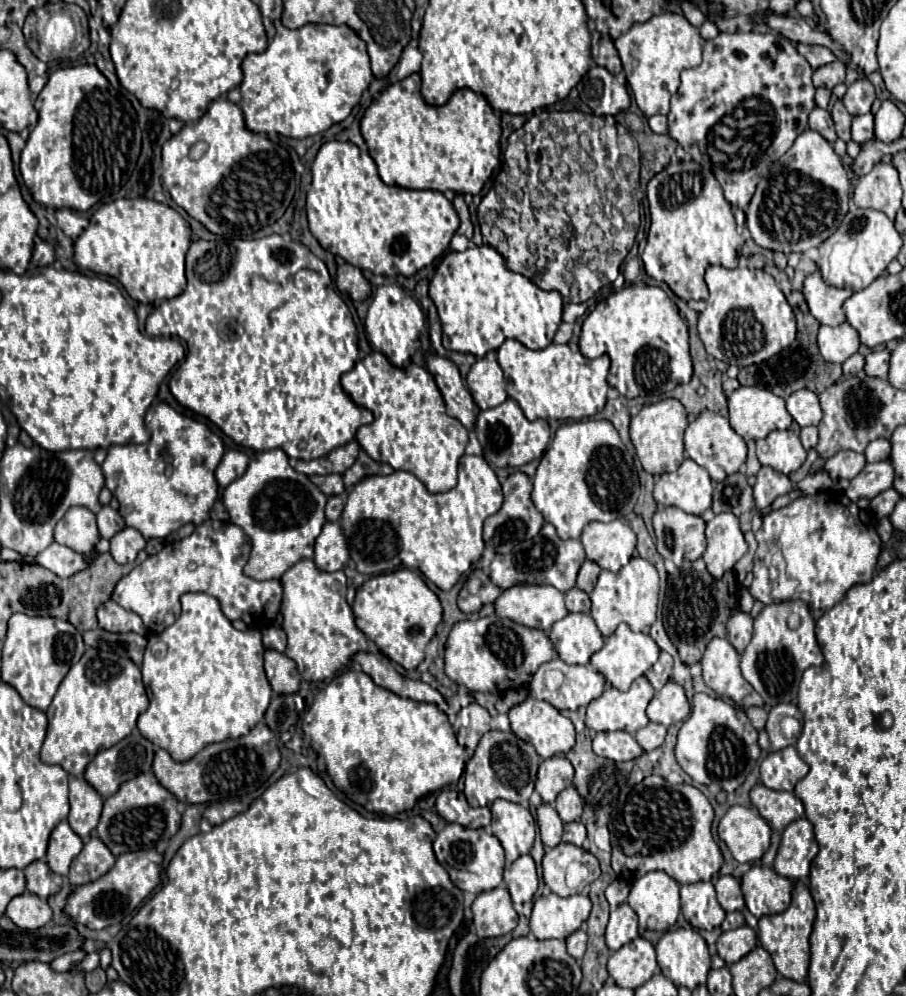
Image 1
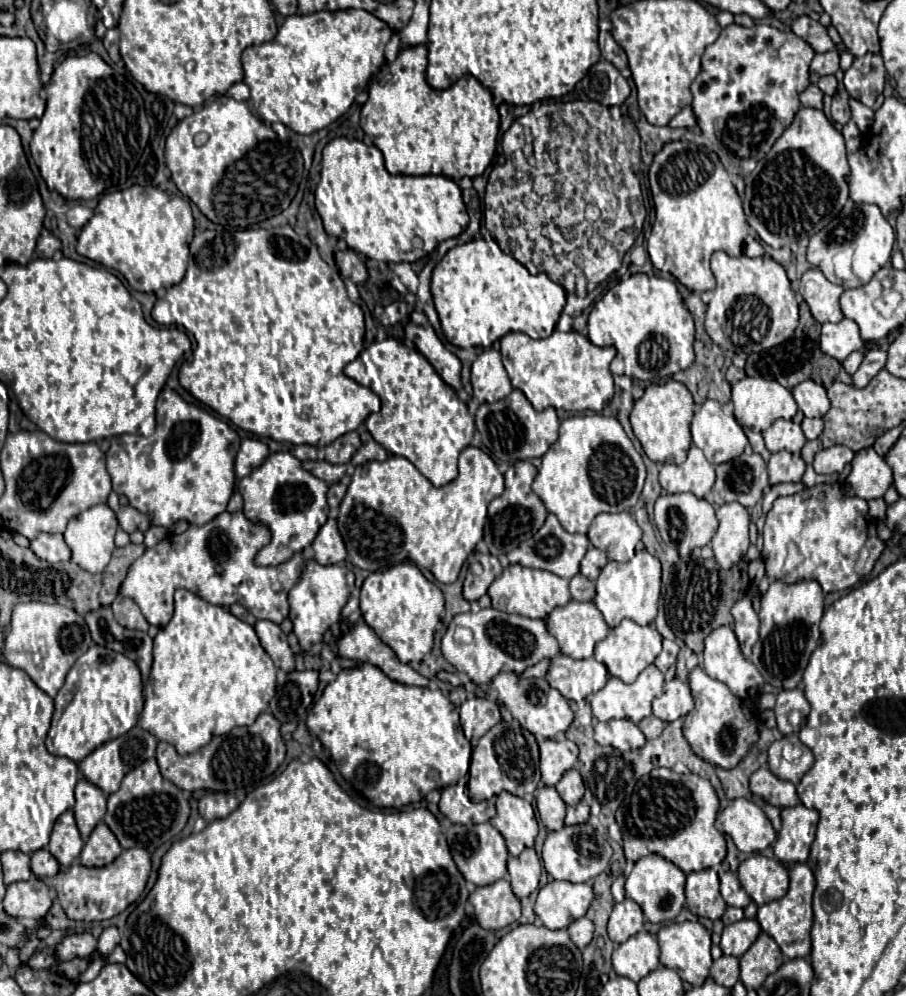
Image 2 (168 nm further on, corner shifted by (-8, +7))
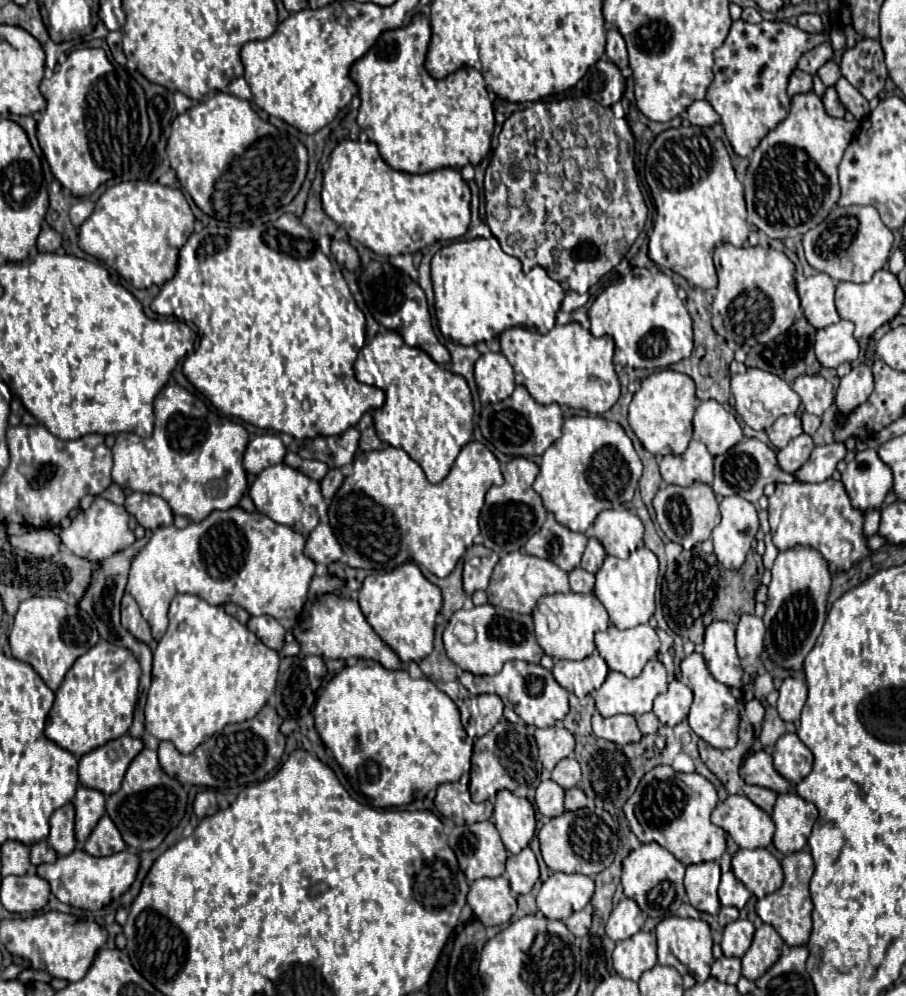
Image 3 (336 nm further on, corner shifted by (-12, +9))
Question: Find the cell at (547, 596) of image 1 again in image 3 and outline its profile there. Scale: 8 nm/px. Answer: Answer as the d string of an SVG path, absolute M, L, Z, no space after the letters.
M519 550L509 552L507 556L503 556L497 562L493 576L491 576L491 584L487 588L489 604L519 612L519 614L531 614L537 608L539 598L543 598L547 594L559 594L559 592L561 594L571 592L567 574L563 570L559 570L551 560L529 556L529 554L523 554Z

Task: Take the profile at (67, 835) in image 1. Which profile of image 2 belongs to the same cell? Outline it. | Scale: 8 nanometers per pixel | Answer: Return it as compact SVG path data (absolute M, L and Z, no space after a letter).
M67 810L59 816L59 820L55 822L55 828L51 832L51 842L49 842L49 852L59 860L59 864L71 866L73 860L81 854L83 848L83 840L79 836L79 830L75 826L75 818L73 812Z

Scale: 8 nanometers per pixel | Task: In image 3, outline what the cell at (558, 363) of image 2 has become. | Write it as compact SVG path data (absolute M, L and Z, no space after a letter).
M569 322L565 326L557 324L547 334L527 328L509 328L501 334L501 352L513 366L515 384L525 386L539 404L567 404L569 408L583 408L591 414L607 412L619 399L619 380L613 368L613 350L615 344L609 336L595 338L577 322Z

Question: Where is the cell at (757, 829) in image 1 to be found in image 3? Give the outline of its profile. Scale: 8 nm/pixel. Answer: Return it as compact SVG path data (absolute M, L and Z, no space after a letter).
M729 796L725 802L719 802L711 822L723 828L741 848L765 848L773 842L773 818L747 796Z

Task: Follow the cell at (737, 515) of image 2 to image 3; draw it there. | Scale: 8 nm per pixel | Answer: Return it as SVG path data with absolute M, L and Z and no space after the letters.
M741 496L723 498L719 508L723 518L711 536L715 556L725 568L739 568L759 530L757 510L751 502L741 500Z

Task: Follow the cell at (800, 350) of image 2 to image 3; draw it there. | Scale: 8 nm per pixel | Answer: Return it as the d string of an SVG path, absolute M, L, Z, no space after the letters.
M803 320L803 328L801 326L793 326L789 328L783 336L775 338L773 342L769 344L759 344L751 350L749 358L747 358L747 366L757 366L757 368L763 368L767 372L773 372L777 376L781 376L785 382L793 382L795 378L799 376L805 376L805 374L817 374L821 370L821 364L819 360L815 358L815 352L813 352L813 340L815 340L815 328L811 324L807 324Z

